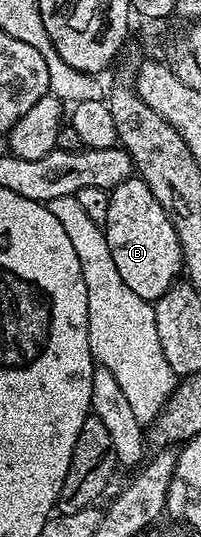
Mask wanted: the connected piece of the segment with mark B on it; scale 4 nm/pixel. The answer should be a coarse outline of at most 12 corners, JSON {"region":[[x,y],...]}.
{"region":[[138,175],[105,232],[129,291],[154,303],[184,272],[173,223]]}

